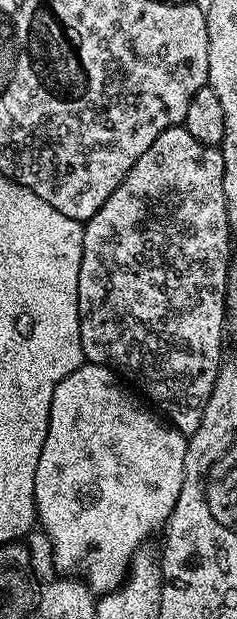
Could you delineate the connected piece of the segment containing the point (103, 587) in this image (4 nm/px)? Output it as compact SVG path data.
M86 361L83 362L82 366L77 367L75 371L70 371L68 377L64 377L60 381L60 385L54 387L52 409L48 421L48 437L44 437L44 449L38 451L38 464L36 465L34 496L36 497L36 509L38 510L37 522L40 524L41 530L46 531L52 541L55 572L80 573L86 586L98 597L109 595L111 591L116 590L123 583L127 571L130 570L130 558L138 552L139 547L149 540L146 538L153 531L161 532L165 528L170 514L174 512L176 501L180 497L180 485L184 485L184 457L186 456L187 436L183 435L169 422L159 418L153 410L150 410L151 412L145 411L121 385L123 386L116 378L115 372L111 371L109 367L102 367L98 363Z

